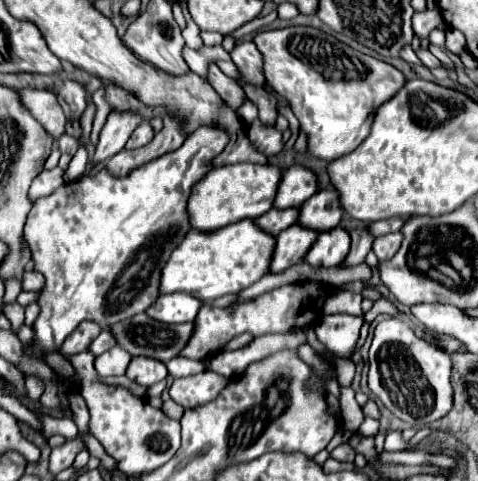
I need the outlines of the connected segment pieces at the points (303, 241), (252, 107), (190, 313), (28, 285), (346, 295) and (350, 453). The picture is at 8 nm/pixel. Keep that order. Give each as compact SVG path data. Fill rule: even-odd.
M298 224L282 230L282 234L276 236L274 256L270 260L270 274L282 274L284 270L300 262L314 244L316 236L318 232L302 228Z
M246 100L244 104L242 104L242 108L238 110L238 116L244 120L244 122L252 122L256 118L258 118L258 108L256 108L256 104L252 104L250 100Z
M176 292L170 296L160 296L146 310L146 314L152 316L154 320L162 320L166 324L184 324L184 322L192 322L196 318L200 306L202 306L202 302L194 300L194 296Z
M36 270L32 272L24 272L24 280L22 280L22 290L42 290L44 288L44 276Z
M336 292L332 296L328 296L326 304L324 304L324 314L336 314L336 312L346 312L352 316L364 316L362 312L362 296L356 292Z
M343 443L331 452L331 457L339 459L341 462L353 462L356 452L348 443Z

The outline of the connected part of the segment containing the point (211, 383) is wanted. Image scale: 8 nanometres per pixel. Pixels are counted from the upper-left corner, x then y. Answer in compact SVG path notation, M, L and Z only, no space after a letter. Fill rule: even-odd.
M200 372L186 378L176 378L170 386L170 398L182 408L196 408L214 400L228 380L216 372Z

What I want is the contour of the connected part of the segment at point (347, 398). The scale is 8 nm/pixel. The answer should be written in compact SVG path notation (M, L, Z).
M342 388L340 394L340 406L342 406L342 426L350 432L356 432L362 424L362 408L354 400L354 390L352 388Z

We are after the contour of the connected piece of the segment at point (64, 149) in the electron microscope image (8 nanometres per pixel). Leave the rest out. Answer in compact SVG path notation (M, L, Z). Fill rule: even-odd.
M64 133L58 140L58 147L61 153L73 156L79 148L79 143L72 136Z

